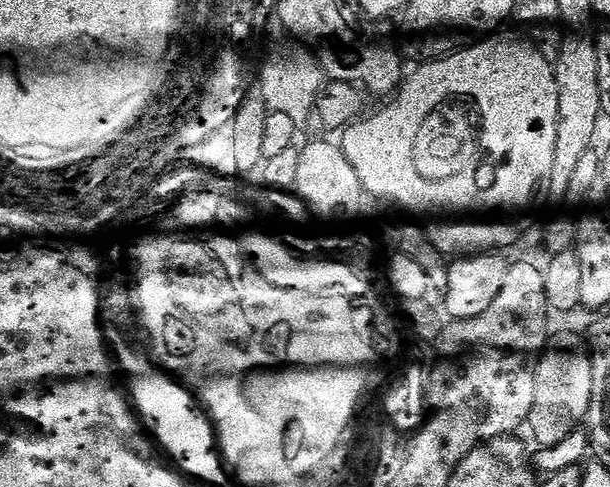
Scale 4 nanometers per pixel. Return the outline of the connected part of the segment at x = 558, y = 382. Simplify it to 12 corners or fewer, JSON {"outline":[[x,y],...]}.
{"outline":[[554,332],[538,361],[526,421],[538,446],[588,418],[592,356]]}

